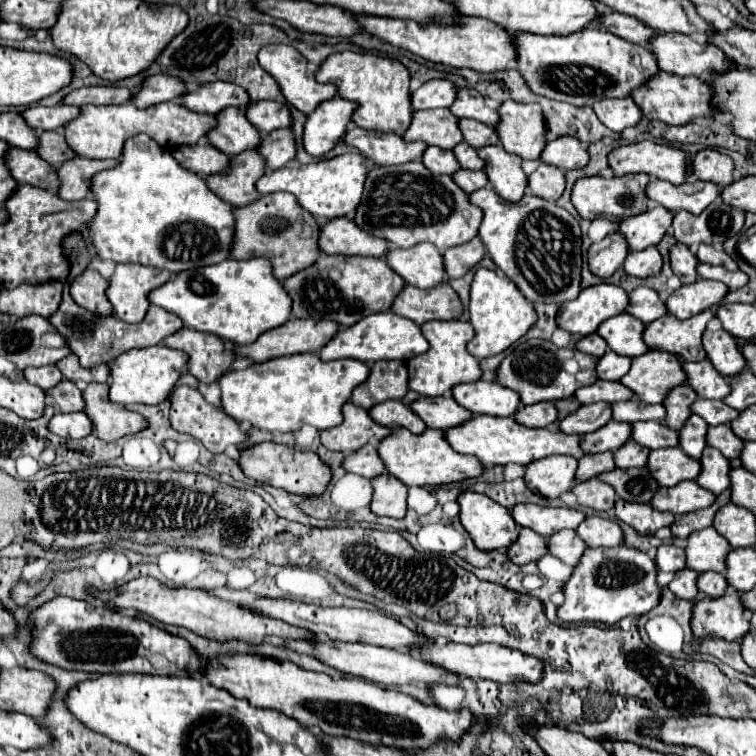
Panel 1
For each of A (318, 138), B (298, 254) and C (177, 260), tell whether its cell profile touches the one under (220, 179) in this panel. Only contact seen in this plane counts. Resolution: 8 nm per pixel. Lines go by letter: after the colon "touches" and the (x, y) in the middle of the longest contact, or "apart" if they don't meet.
A: apart
B: touches (248, 202)
C: touches (216, 194)

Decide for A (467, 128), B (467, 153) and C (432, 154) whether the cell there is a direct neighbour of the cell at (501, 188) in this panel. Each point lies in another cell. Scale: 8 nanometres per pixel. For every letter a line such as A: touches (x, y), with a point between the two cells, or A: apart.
A: touches (487, 145)
B: touches (480, 158)
C: apart

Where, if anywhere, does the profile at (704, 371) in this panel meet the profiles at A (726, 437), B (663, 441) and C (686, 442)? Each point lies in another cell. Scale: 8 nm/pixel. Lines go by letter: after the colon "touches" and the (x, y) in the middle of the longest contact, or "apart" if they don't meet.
A: apart
B: apart
C: apart

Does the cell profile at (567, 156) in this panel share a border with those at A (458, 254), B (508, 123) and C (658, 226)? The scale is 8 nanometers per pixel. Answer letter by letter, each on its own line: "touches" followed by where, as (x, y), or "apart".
A: apart
B: touches (542, 150)
C: apart

